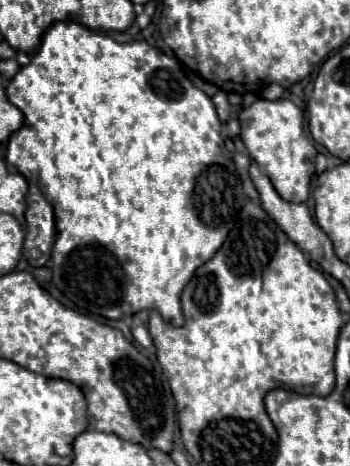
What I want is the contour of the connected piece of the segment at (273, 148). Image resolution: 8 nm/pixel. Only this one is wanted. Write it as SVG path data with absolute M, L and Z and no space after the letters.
M256 100L252 106L240 112L240 140L244 142L250 158L258 164L262 174L266 174L278 194L288 202L306 202L310 178L314 174L316 148L304 132L304 114L290 100Z

